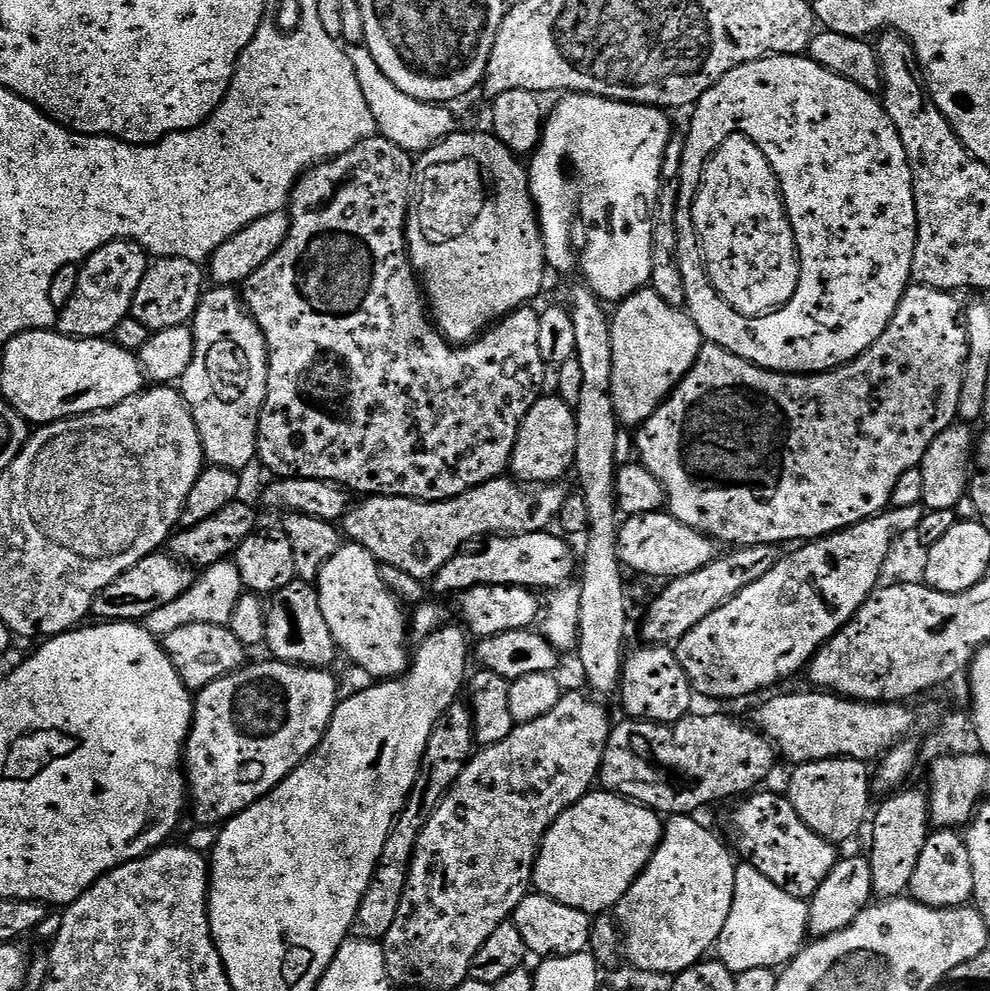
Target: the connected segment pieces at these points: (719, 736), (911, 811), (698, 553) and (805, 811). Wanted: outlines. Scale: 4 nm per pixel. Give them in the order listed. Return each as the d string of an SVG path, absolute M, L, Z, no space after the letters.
M686 715L673 725L656 724L653 720L621 719L621 724L617 723L608 736L606 750L602 754L599 787L605 792L644 804L668 818L696 814L699 808L715 800L728 800L731 796L740 798L757 791L778 761L775 747L755 727L747 728L732 716L696 715Z
M897 790L891 795L887 797L888 800L885 802L884 805L881 806L880 809L875 809L874 815L871 817L870 820L870 828L872 824L872 856L869 855L867 857L868 865L870 866L870 870L872 871L872 890L873 893L881 901L885 900L891 900L893 898L900 898L905 895L905 893L908 892L908 887L910 886L910 878L914 876L914 866L918 866L918 858L922 854L922 846L926 846L926 842L928 841L929 835L930 835L930 813L926 807L926 796L923 791L920 792L904 792L905 790Z
M661 510L629 516L621 523L618 554L621 565L629 573L637 572L640 576L653 576L659 582L667 582L702 570L702 566L716 559L718 544L711 536L704 536L698 530L678 522L671 512Z
M837 758L835 760L815 760L809 764L798 764L791 769L792 777L788 780L788 789L786 789L786 795L788 801L794 806L794 810L798 814L798 818L802 818L802 822L806 822L806 826L810 826L810 830L814 830L814 834L818 834L823 840L828 840L834 845L840 846L843 845L843 840L848 840L860 827L865 827L866 821L870 816L870 808L868 812L868 795L873 795L874 788L870 783L870 768L865 761L862 760L846 760L843 758Z

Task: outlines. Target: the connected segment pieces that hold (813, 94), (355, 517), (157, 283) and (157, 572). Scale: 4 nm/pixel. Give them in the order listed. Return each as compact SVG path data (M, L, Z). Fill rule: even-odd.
M807 55L799 56L765 56L763 60L755 60L749 64L738 66L724 75L716 85L691 109L692 121L688 124L688 132L684 136L682 150L682 166L680 167L680 193L676 203L676 237L678 238L678 266L682 270L682 282L686 286L686 302L684 308L694 326L698 326L700 335L709 344L716 344L722 350L734 354L738 358L757 364L760 368L768 368L771 372L795 372L811 374L814 372L831 372L842 364L862 355L875 340L884 333L890 318L896 312L898 302L910 287L912 280L912 259L916 245L916 195L912 189L912 175L906 158L906 150L902 146L902 138L898 138L898 130L894 122L886 114L883 103L873 93L862 86L826 70L821 64L814 63ZM743 134L749 136L762 150L762 154L770 162L776 179L780 182L780 193L784 196L784 208L788 212L788 220L792 223L792 232L796 235L796 254L800 257L800 281L796 292L774 312L765 312L762 316L744 316L730 302L720 296L720 291L712 284L708 276L708 267L704 264L704 251L700 249L700 241L696 238L692 204L700 189L700 179L710 157L726 142L728 136Z
M507 475L496 477L495 480L487 480L484 484L480 484L477 488L466 490L462 494L458 494L449 500L411 500L409 496L369 496L361 499L361 504L353 503L348 511L342 517L342 532L351 543L362 546L366 550L370 550L370 554L381 565L387 566L389 564L392 568L397 568L400 572L405 572L408 576L413 576L416 580L431 581L436 575L436 571L450 560L457 556L465 546L471 542L475 536L484 536L483 538L495 538L501 534L511 534L513 536L521 536L522 534L530 534L531 532L539 532L549 527L548 523L555 521L559 517L562 510L562 502L566 502L566 498L570 494L569 489L563 488L564 484L560 482L549 484L526 484L517 482L515 479L509 478Z
M165 256L149 263L142 278L142 286L138 286L138 294L134 294L130 315L138 318L138 322L142 322L152 332L161 332L170 326L182 326L196 315L196 308L205 291L206 272L201 265L186 258Z
M164 550L151 552L142 562L130 566L106 590L102 590L92 603L91 615L100 622L140 622L144 617L154 614L154 610L162 610L166 602L174 602L186 590L190 590L194 572L189 565L179 561Z

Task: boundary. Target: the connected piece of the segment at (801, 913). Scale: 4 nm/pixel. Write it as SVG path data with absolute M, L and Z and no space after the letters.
M740 862L734 878L734 902L730 918L722 926L714 952L733 973L763 968L783 969L805 947L808 932L808 905L803 900L778 890L766 874L758 874L753 864Z

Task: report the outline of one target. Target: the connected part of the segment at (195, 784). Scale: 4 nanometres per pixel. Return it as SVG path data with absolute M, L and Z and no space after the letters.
M267 659L260 660L257 664L245 663L244 667L239 668L236 672L231 672L214 682L210 682L206 687L199 689L195 693L192 705L192 730L189 732L188 742L184 746L182 767L186 773L186 796L190 801L190 812L191 815L192 812L196 815L195 823L197 825L223 825L231 820L233 816L242 814L242 810L254 806L254 802L258 802L266 794L270 794L272 789L278 787L319 746L322 738L328 732L330 722L334 718L336 706L341 699L342 692L336 689L336 680L331 676L331 671L328 668L311 668L303 664L288 664L285 660Z

